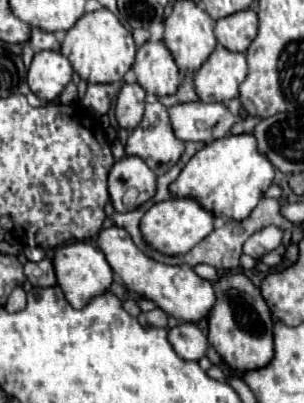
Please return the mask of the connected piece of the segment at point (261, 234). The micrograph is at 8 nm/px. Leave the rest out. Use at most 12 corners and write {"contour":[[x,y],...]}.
{"contour":[[275,225],[253,233],[243,253],[259,259],[281,243]]}

